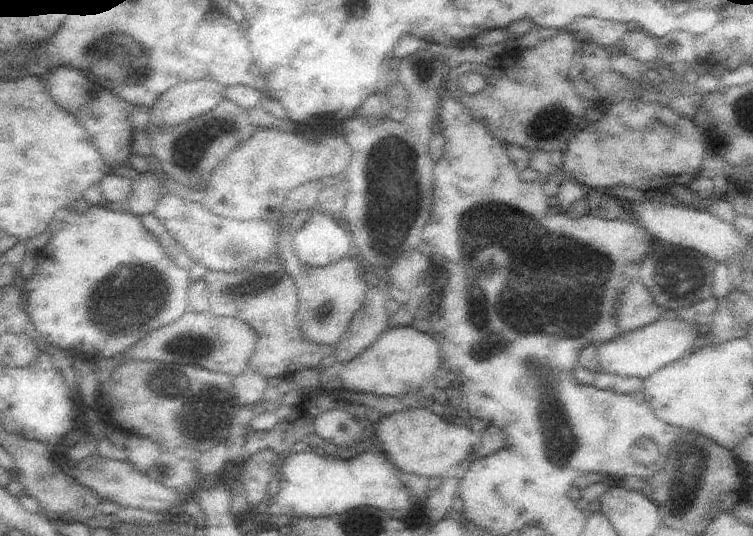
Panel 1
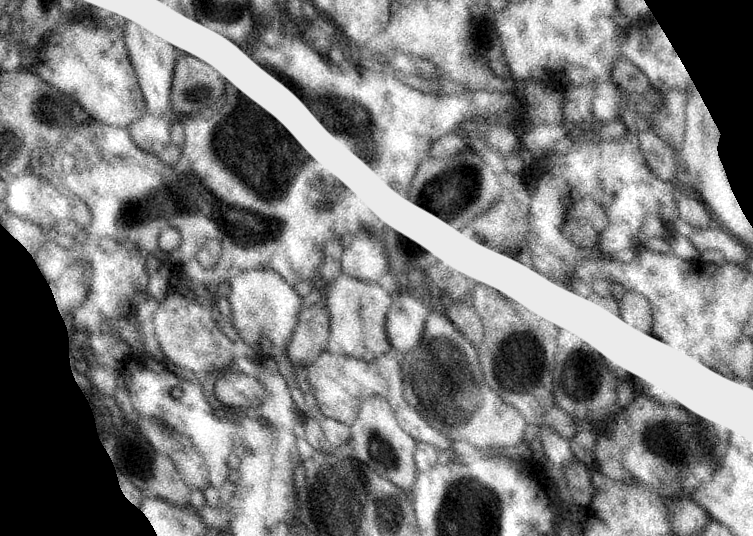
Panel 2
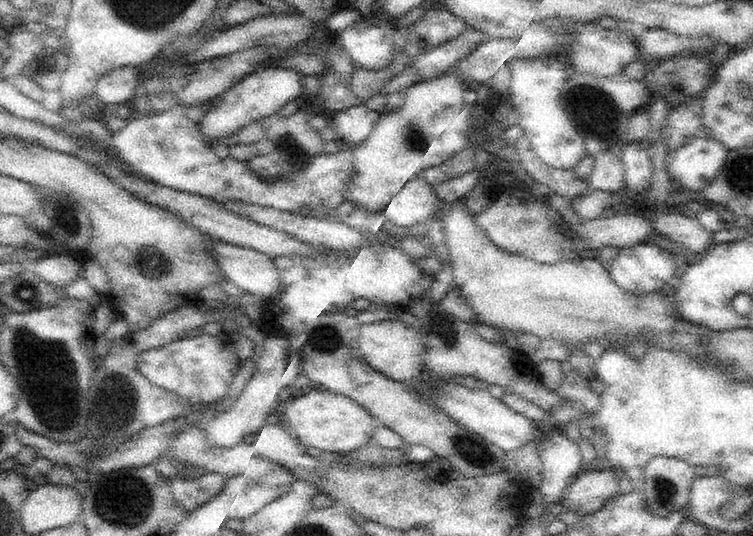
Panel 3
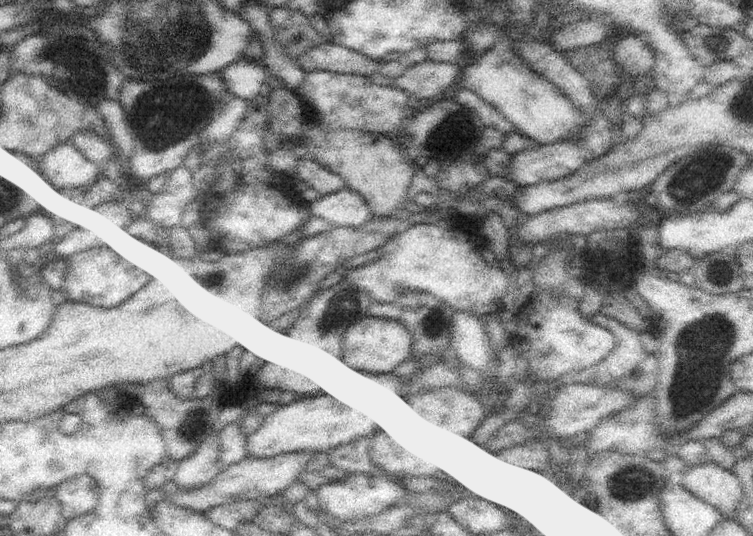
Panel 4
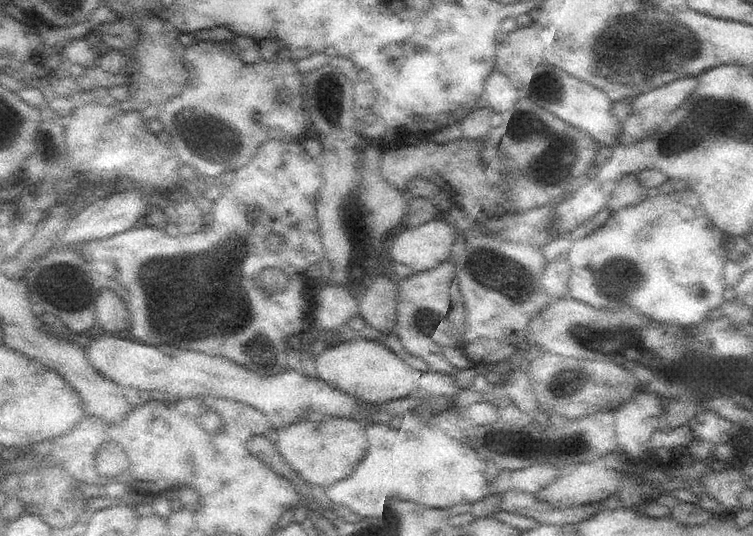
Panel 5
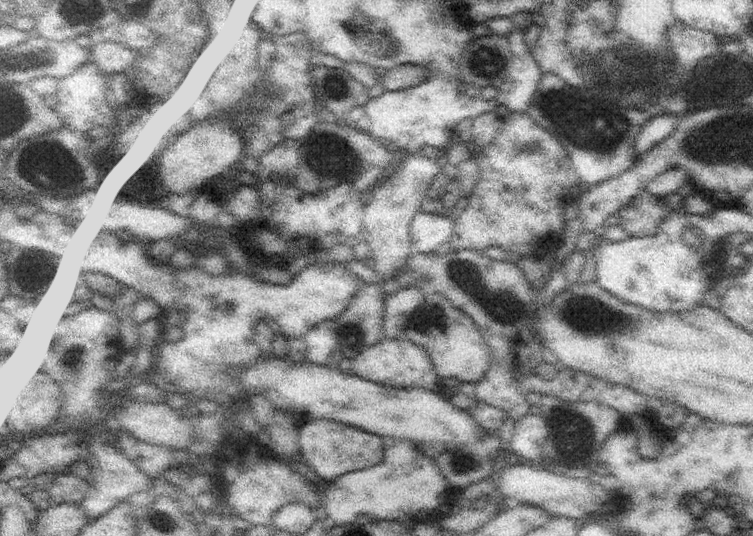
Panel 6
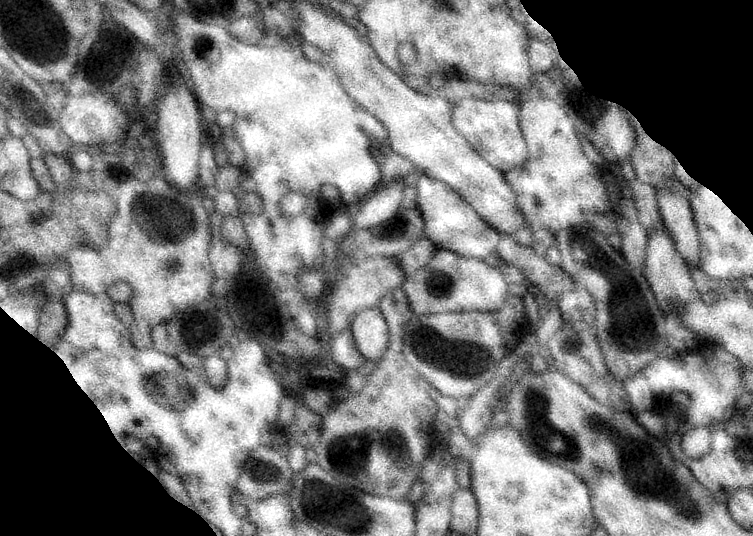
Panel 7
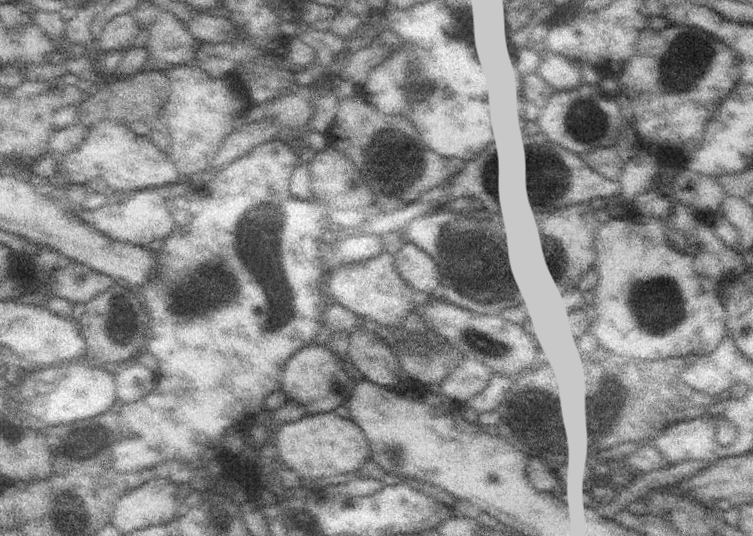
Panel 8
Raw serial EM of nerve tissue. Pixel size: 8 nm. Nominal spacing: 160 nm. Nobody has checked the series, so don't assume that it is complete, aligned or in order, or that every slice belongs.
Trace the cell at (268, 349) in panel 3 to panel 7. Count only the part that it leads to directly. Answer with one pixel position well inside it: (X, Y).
(383, 208)

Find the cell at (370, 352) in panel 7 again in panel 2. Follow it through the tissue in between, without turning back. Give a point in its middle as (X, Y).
(407, 316)

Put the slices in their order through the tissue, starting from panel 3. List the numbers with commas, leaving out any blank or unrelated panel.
3, 4, 6, 7, 5, 1, 2, 8

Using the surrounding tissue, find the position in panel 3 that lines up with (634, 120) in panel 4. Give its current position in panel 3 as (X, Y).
(120, 139)

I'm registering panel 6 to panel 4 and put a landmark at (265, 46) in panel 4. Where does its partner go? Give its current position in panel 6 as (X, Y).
(504, 60)

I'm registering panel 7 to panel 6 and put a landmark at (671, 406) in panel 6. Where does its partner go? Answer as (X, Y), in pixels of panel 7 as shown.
(643, 434)

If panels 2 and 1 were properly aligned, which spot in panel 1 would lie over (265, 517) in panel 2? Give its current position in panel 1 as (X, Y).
(222, 491)

